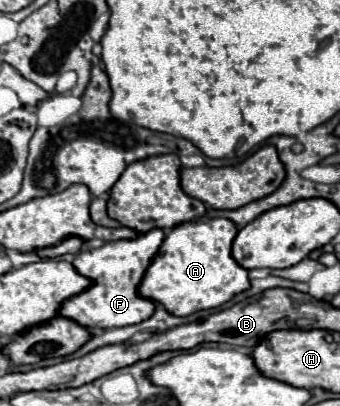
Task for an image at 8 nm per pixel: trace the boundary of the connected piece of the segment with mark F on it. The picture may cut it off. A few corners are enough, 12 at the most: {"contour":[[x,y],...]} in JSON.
{"contour":[[162,229],[76,255],[94,285],[62,303],[82,327],[152,317],[138,293]]}

